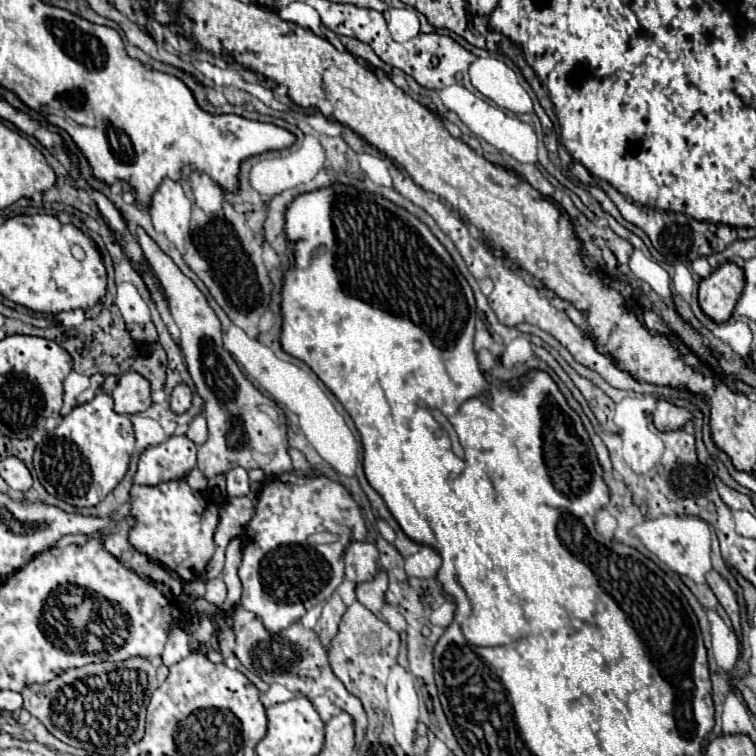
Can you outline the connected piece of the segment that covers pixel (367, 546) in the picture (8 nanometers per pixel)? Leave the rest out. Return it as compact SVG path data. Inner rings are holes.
M352 542L344 554L346 578L354 584L370 582L378 572L378 548L372 542Z

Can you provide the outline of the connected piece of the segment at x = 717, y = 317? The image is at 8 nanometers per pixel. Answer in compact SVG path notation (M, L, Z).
M728 262L716 268L698 286L698 304L702 312L714 322L728 322L732 310L744 290L744 272L736 264Z

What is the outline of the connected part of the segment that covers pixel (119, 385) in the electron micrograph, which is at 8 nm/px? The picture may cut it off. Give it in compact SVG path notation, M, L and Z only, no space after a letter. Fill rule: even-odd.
M136 372L120 374L112 390L112 400L114 400L114 410L118 414L144 412L152 404L150 382Z

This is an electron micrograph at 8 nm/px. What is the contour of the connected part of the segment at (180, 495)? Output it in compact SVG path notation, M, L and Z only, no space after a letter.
M172 480L162 482L158 486L138 486L134 484L130 488L130 518L134 518L134 526L128 530L128 542L148 558L160 562L162 566L170 566L172 572L176 572L184 582L200 578L208 560L214 554L214 530L220 518L220 504L206 504L206 496L196 496L188 488L186 480Z

